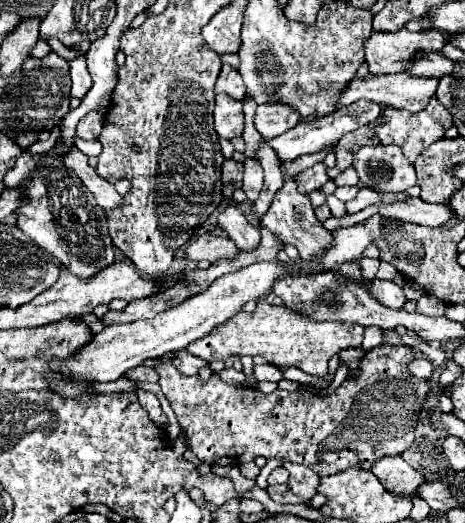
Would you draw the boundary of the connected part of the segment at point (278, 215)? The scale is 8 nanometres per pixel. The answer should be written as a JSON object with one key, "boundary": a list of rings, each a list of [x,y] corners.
{"boundary":[[[285,175],[283,189],[279,189],[279,193],[275,193],[267,213],[261,217],[259,223],[263,227],[267,227],[271,233],[275,233],[277,237],[281,237],[283,243],[293,243],[299,249],[299,255],[303,259],[321,255],[329,245],[329,231],[319,223],[319,219],[315,217],[311,199],[305,193],[299,191],[297,179],[291,177],[291,175]]]}

